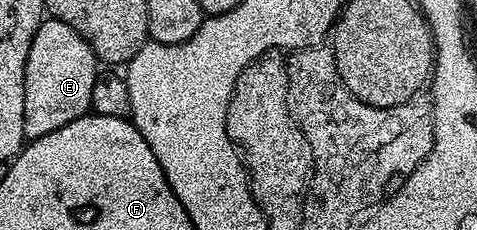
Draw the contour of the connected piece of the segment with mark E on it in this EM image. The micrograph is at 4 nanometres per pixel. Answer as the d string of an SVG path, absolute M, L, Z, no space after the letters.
M57 19L43 20L32 39L24 75L24 135L26 138L52 135L52 131L60 131L60 127L68 127L68 123L87 116L91 112L92 83L96 83L99 72L100 62L97 55L77 31L68 27L68 23Z

